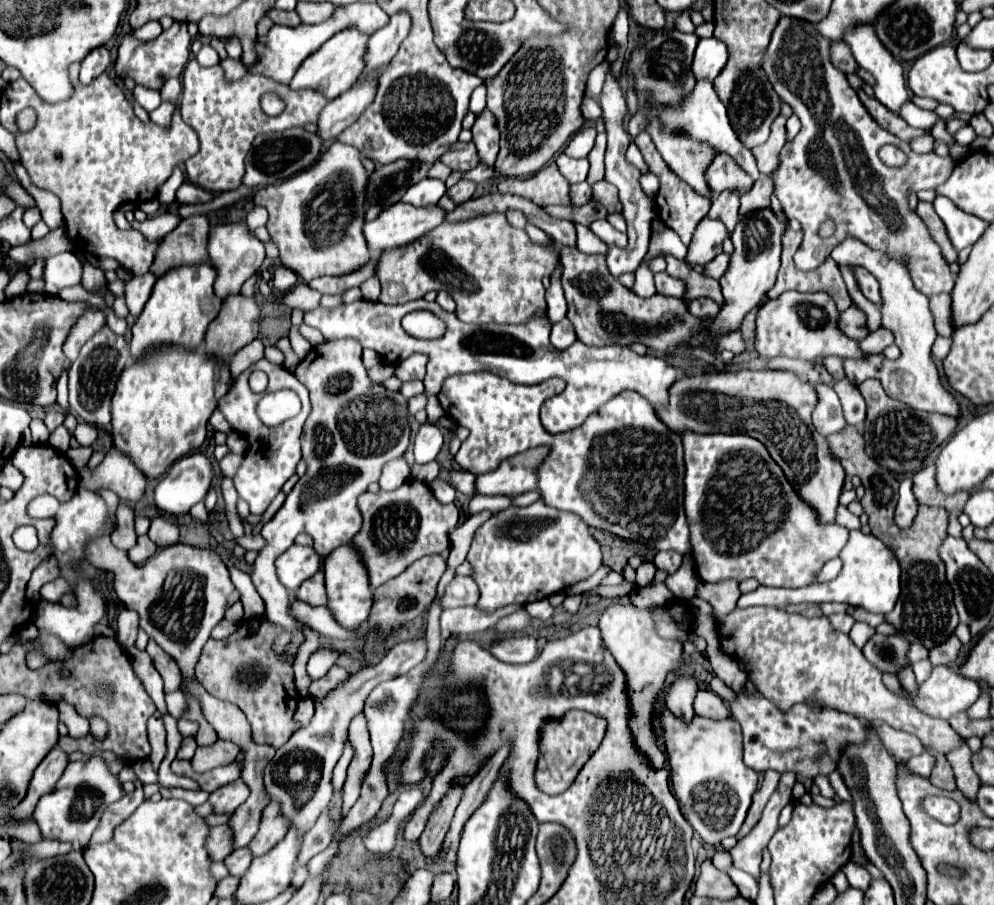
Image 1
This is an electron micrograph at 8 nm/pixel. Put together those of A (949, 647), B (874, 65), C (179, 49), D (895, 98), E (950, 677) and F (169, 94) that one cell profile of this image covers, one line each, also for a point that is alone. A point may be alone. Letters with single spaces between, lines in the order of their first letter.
A
B D
C
E
F

